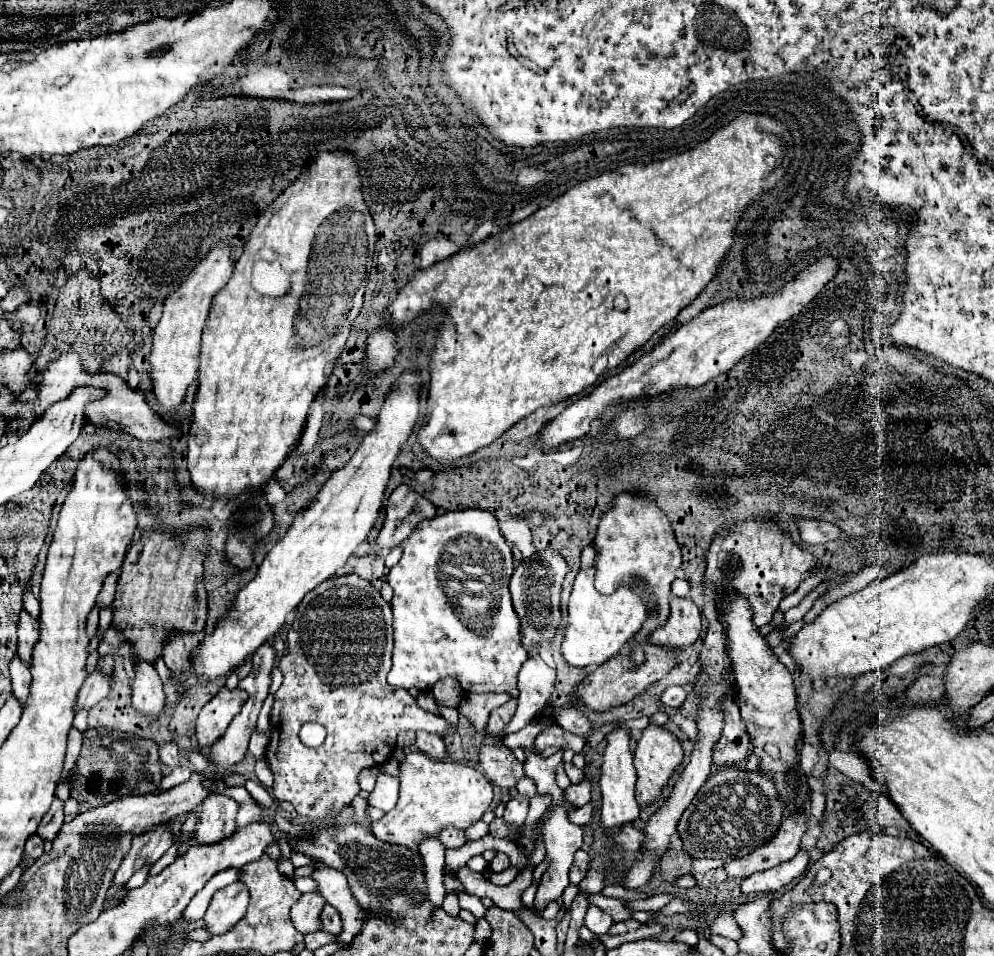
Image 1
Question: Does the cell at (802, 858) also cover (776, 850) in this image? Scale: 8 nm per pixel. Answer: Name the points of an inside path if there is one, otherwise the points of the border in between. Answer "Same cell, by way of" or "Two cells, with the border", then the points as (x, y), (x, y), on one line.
Two cells, with the border (742, 880), (752, 876), (752, 874), (764, 872), (764, 870), (778, 866), (778, 864), (786, 860), (791, 860), (801, 850)

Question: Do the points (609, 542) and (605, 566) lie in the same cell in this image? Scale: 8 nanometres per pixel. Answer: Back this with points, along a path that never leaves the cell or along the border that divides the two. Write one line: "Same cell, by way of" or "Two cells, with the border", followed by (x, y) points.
Same cell, by way of (608, 554)

